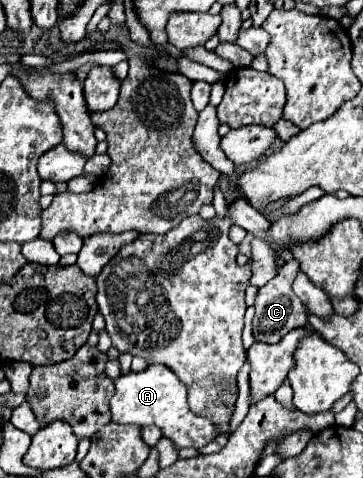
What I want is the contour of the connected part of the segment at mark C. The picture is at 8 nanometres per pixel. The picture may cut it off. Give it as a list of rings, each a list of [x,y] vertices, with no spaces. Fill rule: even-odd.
[[[289,259],[281,269],[279,273],[259,289],[257,297],[255,297],[255,317],[253,317],[253,335],[257,341],[263,341],[263,343],[277,343],[281,341],[289,331],[297,329],[297,327],[305,327],[309,321],[307,321],[307,307],[305,303],[293,293],[291,289],[291,283],[293,279],[297,277],[299,273],[299,263],[297,259]]]

